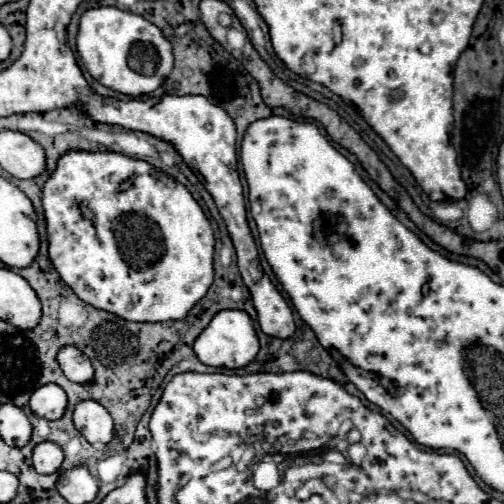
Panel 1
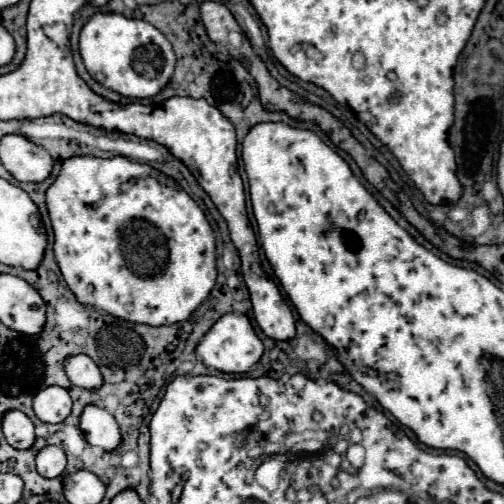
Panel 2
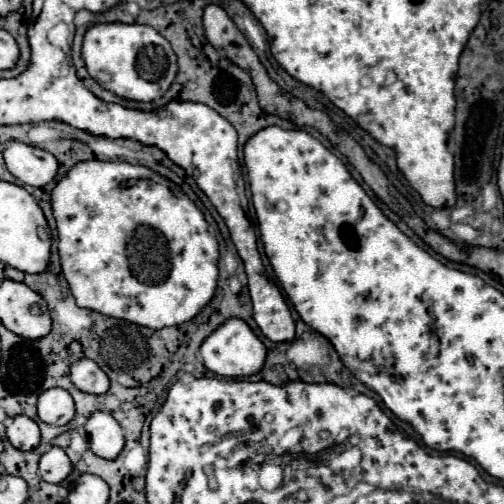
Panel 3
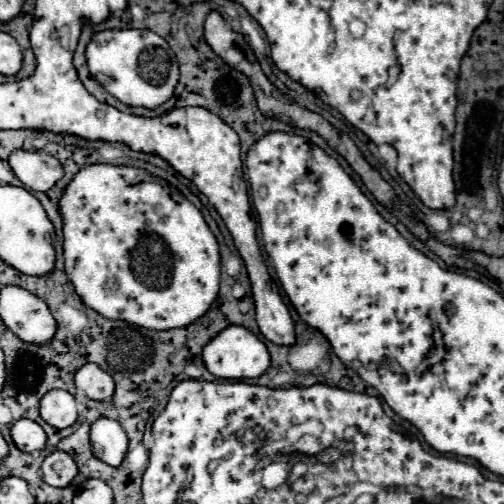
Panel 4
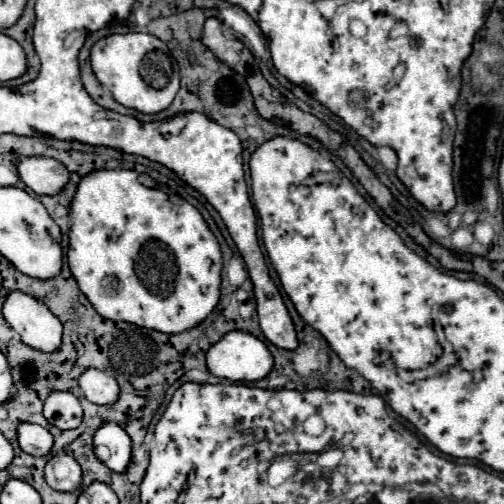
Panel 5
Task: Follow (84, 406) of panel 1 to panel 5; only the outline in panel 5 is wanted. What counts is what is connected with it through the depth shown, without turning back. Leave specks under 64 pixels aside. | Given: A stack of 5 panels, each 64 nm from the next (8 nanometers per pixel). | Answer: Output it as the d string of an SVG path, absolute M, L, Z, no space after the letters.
M104 424L94 434L98 458L114 472L126 472L132 458L132 440L118 424Z

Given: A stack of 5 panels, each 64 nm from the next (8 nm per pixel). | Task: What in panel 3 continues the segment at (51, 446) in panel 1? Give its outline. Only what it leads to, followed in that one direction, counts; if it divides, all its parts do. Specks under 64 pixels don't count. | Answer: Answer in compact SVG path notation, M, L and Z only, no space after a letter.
M50 448L40 458L40 474L50 484L60 484L72 474L72 462L62 448Z

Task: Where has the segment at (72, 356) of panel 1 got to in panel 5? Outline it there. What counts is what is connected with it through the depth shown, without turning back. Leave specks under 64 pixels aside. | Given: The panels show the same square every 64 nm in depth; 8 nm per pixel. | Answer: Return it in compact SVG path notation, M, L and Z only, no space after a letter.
M90 368L80 376L80 390L90 402L100 406L114 404L120 398L118 382L96 368Z

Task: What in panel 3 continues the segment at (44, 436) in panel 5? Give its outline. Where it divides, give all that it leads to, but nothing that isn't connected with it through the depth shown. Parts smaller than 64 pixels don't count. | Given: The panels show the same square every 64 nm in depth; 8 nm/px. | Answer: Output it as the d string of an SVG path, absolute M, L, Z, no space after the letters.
M16 416L12 426L8 426L8 440L18 450L34 450L40 444L40 428L28 416Z

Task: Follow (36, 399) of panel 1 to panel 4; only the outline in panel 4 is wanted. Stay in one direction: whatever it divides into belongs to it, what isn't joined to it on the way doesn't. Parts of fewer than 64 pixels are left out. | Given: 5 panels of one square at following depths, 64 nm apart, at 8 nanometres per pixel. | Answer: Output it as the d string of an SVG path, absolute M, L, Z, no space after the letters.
M52 390L40 400L40 416L54 428L68 428L78 420L76 400L66 390Z

